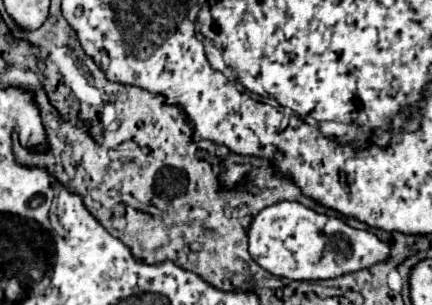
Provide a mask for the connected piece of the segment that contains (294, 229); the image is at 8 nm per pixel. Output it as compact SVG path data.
M280 202L280 204L272 204L272 206L264 208L252 220L248 238L250 238L250 254L262 268L266 268L274 276L284 276L284 278L292 278L292 280L336 278L336 276L342 276L348 272L368 268L372 264L388 258L388 244L380 242L372 232L350 228L340 218L328 216L328 214L318 214L300 202Z

